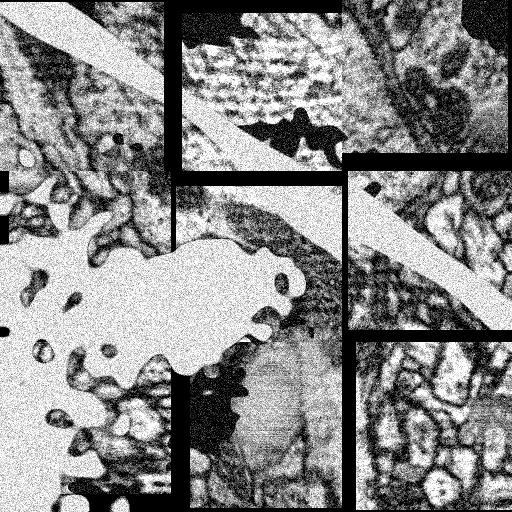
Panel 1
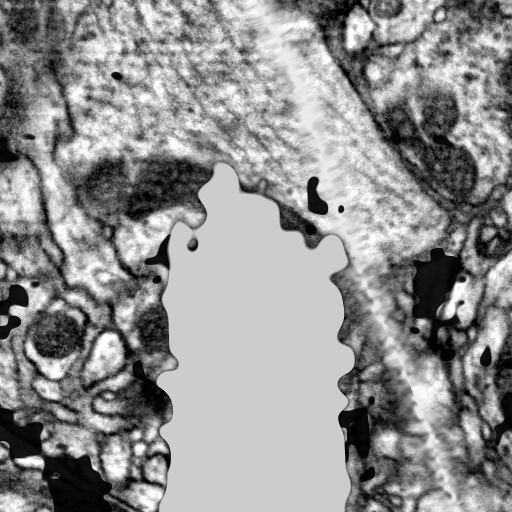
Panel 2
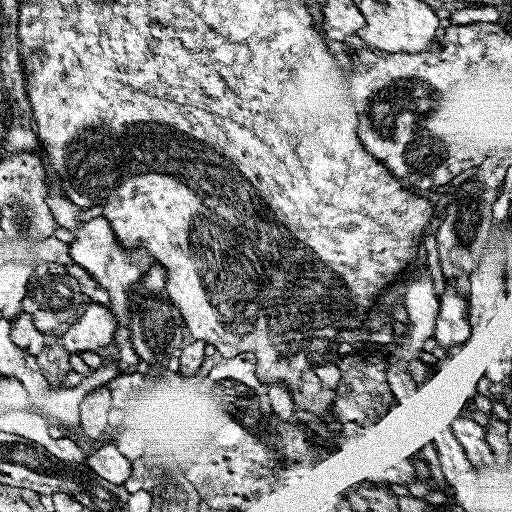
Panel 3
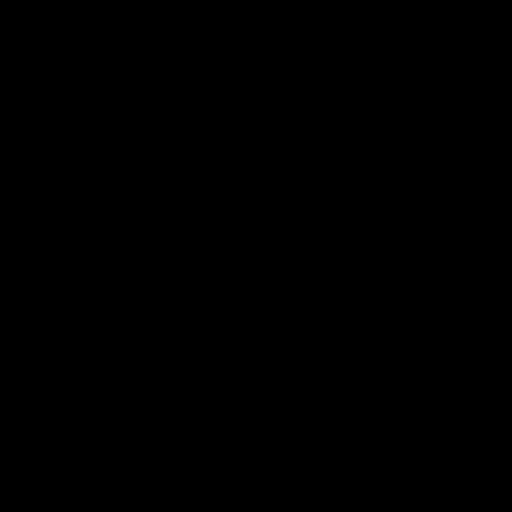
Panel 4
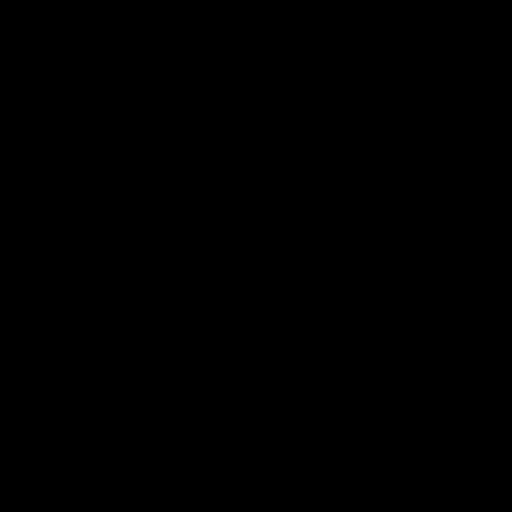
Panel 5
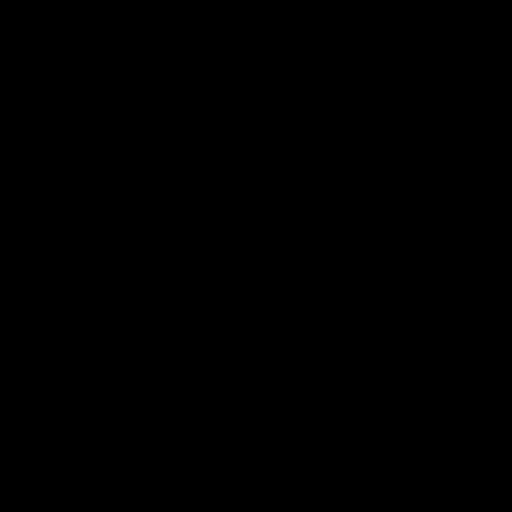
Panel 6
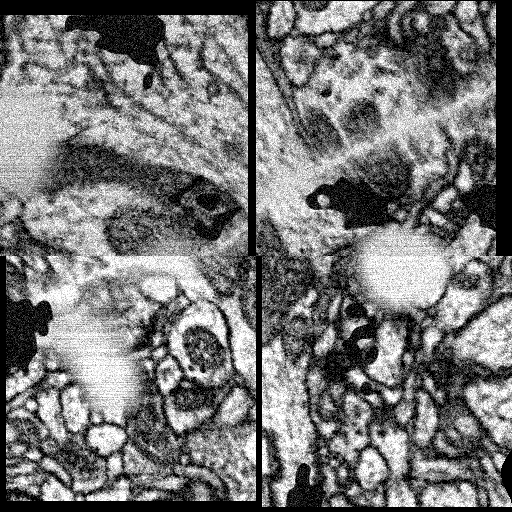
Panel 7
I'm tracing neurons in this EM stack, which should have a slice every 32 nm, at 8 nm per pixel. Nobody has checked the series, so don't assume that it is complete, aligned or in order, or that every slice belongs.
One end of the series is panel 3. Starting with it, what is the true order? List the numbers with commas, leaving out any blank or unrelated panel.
3, 2, 7, 1

